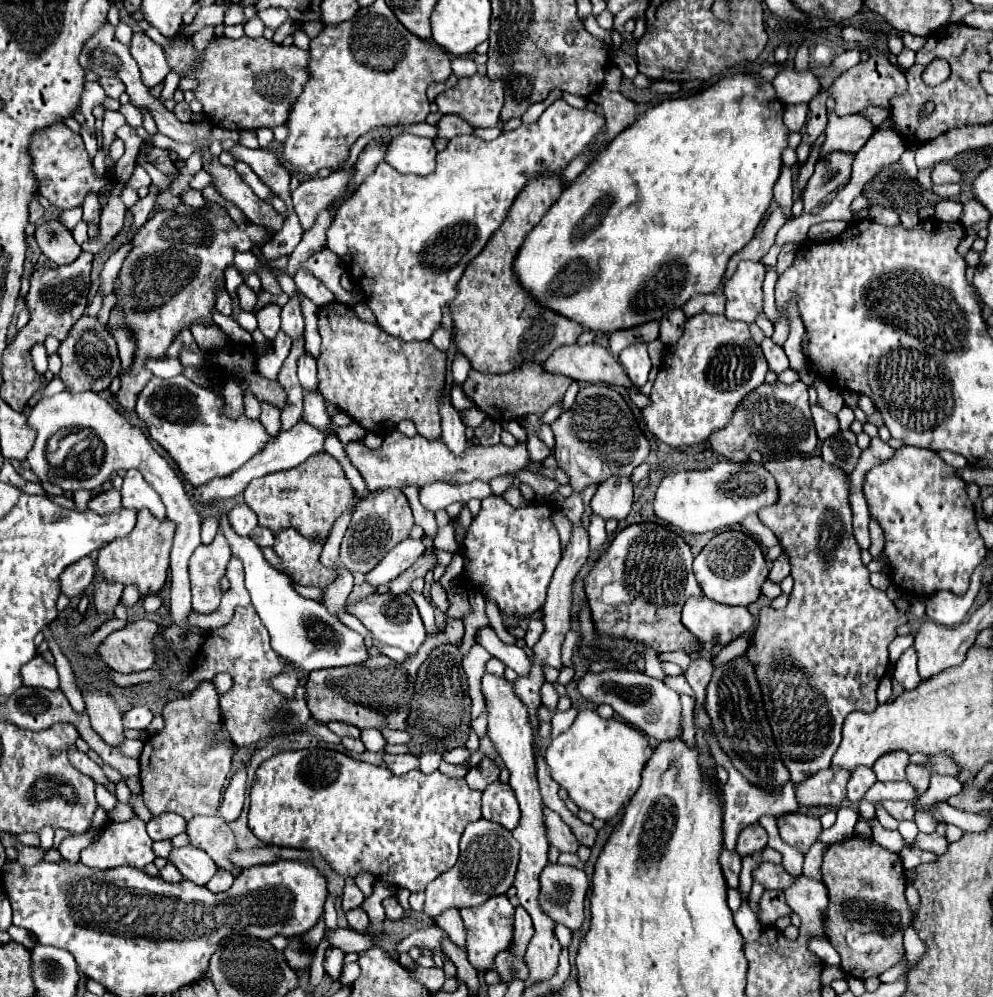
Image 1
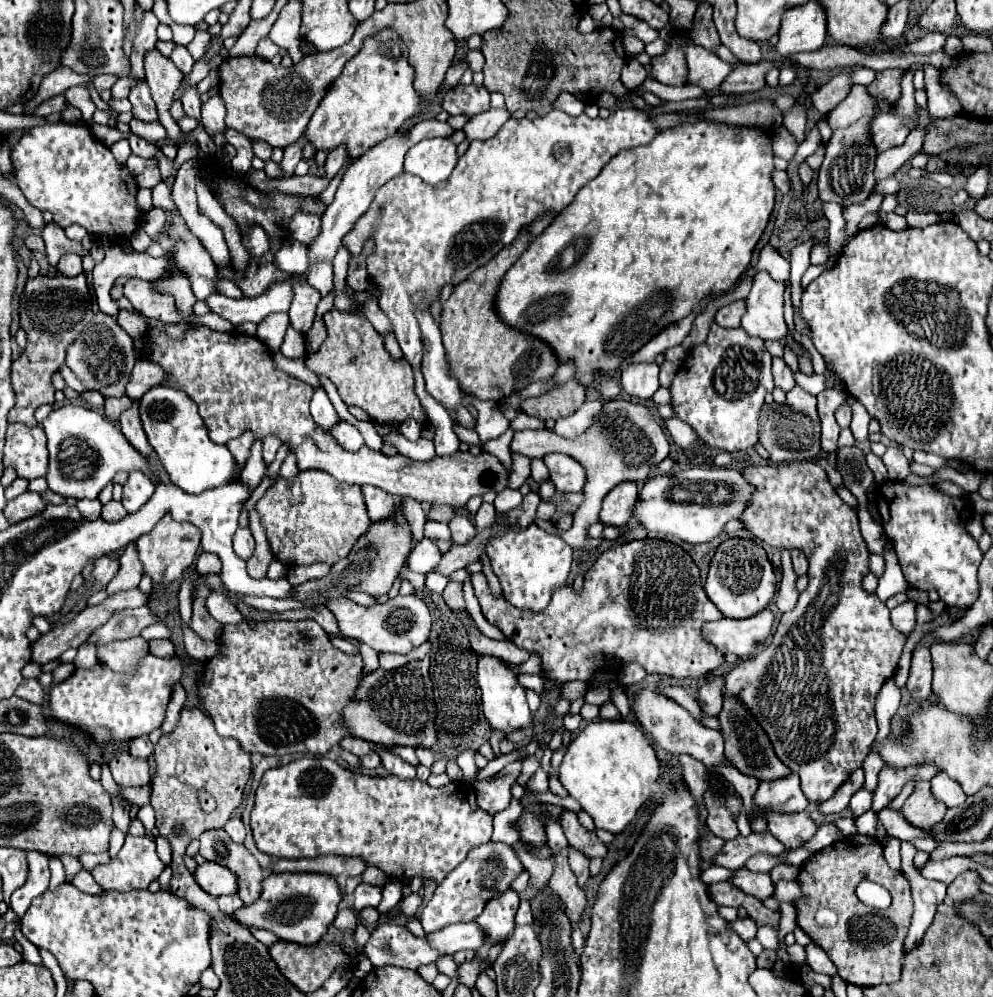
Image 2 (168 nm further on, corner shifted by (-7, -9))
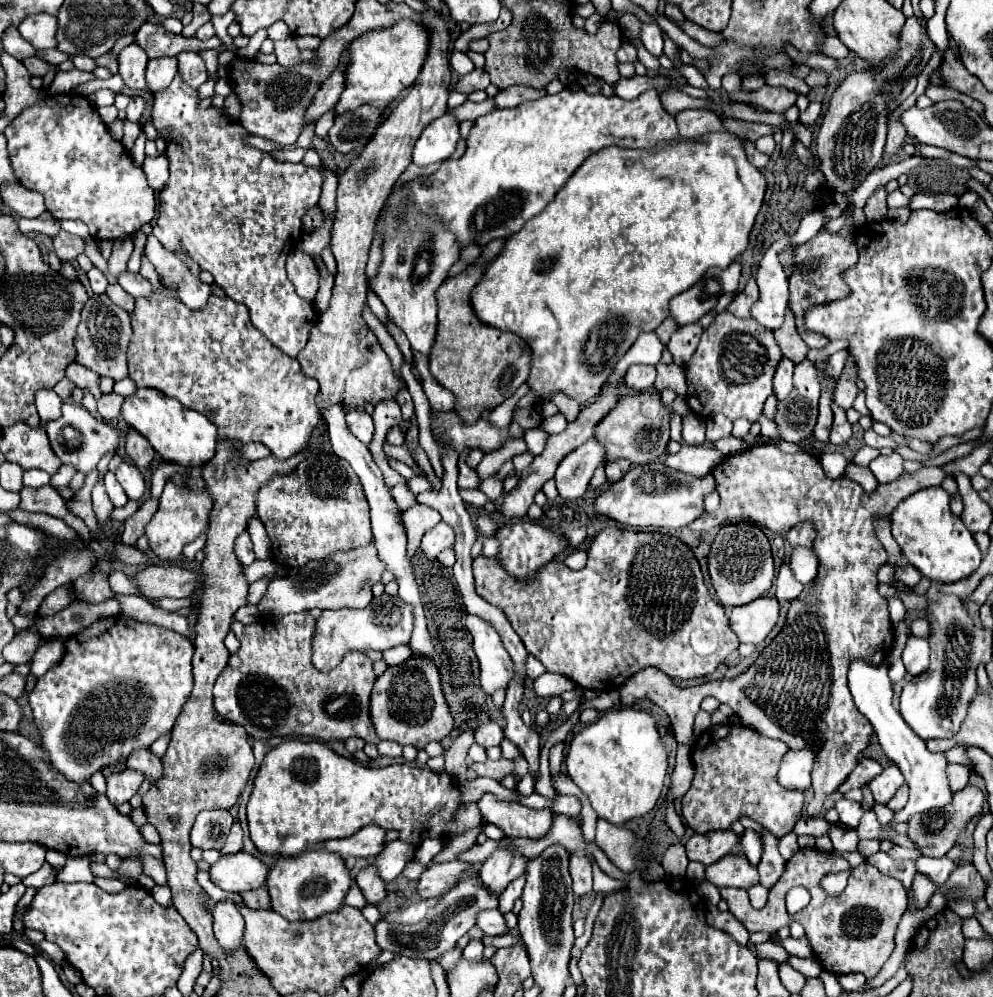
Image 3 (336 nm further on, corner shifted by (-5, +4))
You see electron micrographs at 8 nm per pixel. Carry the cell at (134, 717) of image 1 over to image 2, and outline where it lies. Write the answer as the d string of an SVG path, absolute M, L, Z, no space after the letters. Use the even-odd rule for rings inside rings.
M140 736L140 738L130 740L128 748L130 748L130 752L132 752L134 756L138 756L138 758L148 758L148 756L152 754L152 750L154 750L152 742L148 740L148 736Z

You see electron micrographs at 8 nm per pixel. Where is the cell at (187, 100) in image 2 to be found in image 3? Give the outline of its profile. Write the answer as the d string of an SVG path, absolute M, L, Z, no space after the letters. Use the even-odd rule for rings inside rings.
M190 51L180 53L178 55L178 69L180 69L184 83L190 85L192 89L198 89L208 79L204 59L198 53L190 53Z

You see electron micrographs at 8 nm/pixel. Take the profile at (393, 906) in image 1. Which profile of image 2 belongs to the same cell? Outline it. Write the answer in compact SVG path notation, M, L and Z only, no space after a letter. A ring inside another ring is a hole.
M410 894L410 896L406 896L406 898L400 902L398 910L400 910L404 916L412 918L412 916L418 912L420 906L422 906L422 898L420 898L418 894Z

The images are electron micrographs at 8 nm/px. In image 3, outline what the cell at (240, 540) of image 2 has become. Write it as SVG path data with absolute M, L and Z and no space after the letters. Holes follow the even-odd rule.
M244 531L238 539L236 539L236 557L240 559L242 565L250 565L256 557L254 557L254 551L252 551L252 541L250 541L250 535L248 531Z

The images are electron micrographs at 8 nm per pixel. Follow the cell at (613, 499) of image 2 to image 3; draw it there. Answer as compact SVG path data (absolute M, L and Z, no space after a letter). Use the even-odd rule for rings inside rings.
M614 459L612 463L606 463L606 477L610 483L614 483L614 481L622 479L628 469L630 469L628 459Z

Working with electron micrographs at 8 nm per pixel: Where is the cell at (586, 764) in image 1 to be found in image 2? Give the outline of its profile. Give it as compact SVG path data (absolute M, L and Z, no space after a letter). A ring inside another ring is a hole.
M596 720L590 722L568 746L566 756L560 764L560 782L562 786L568 790L568 794L572 798L576 798L582 806L584 812L588 812L596 824L596 828L608 830L612 834L622 832L632 818L636 816L638 808L648 800L650 796L650 784L658 778L660 774L660 762L656 758L654 748L650 746L648 738L642 734L642 730L638 726L634 726L632 722L624 722L624 720Z

